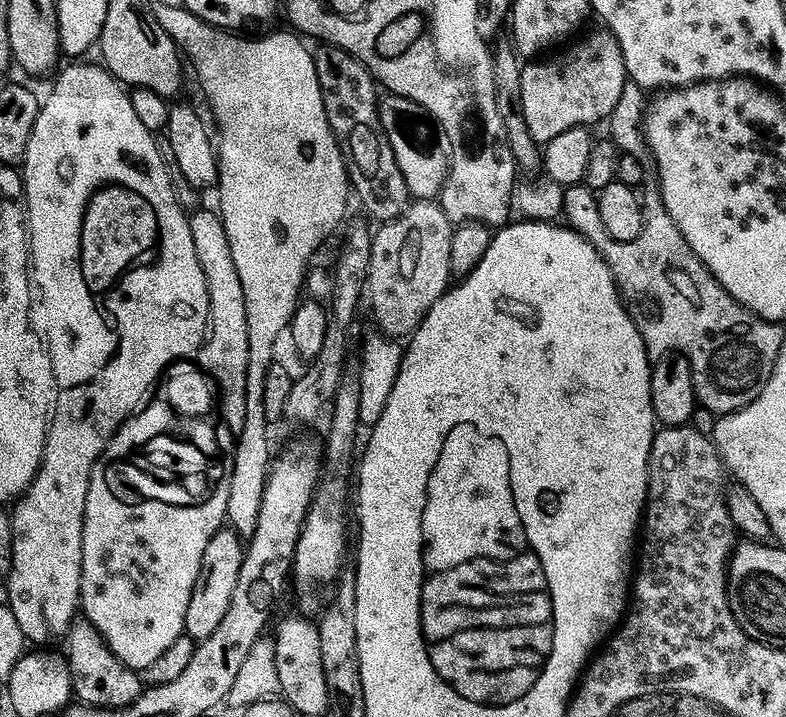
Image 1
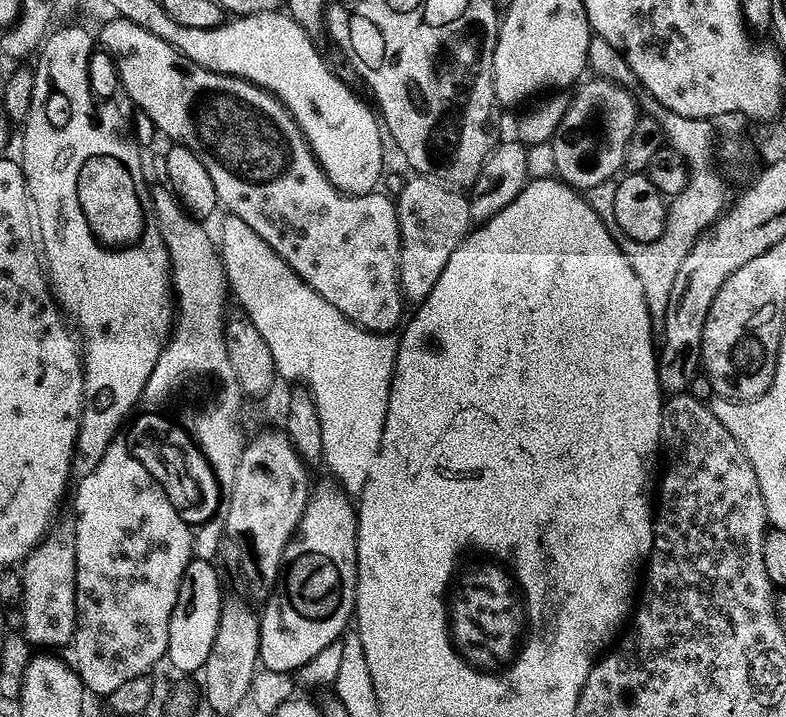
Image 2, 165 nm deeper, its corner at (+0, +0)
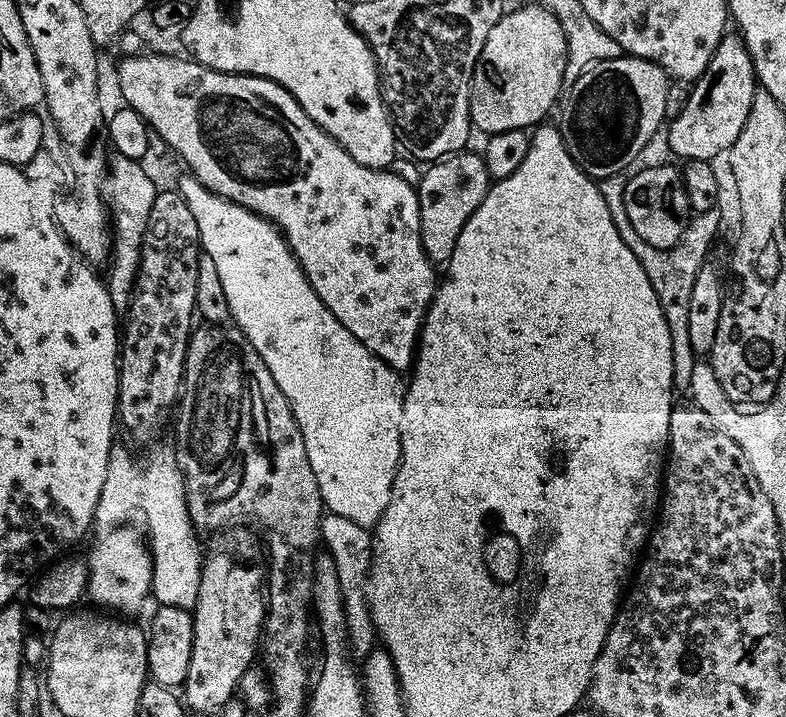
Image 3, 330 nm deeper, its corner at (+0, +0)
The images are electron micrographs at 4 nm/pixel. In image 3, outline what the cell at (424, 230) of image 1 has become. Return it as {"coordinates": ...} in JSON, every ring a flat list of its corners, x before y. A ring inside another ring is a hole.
{"coordinates":[[465,150,463,152,453,152,450,156,438,160,427,165,428,168,424,172,424,177,418,183,418,206,420,207,420,237,422,238,422,246,424,253,428,255,428,259,433,265,440,266,452,257,452,251,458,240,458,234,462,234,462,226,466,226,466,222,470,218,470,214,474,214,474,210,478,210,478,206,482,202,482,198,486,198,490,187,490,177,486,170,486,162,483,155,479,151]]}

